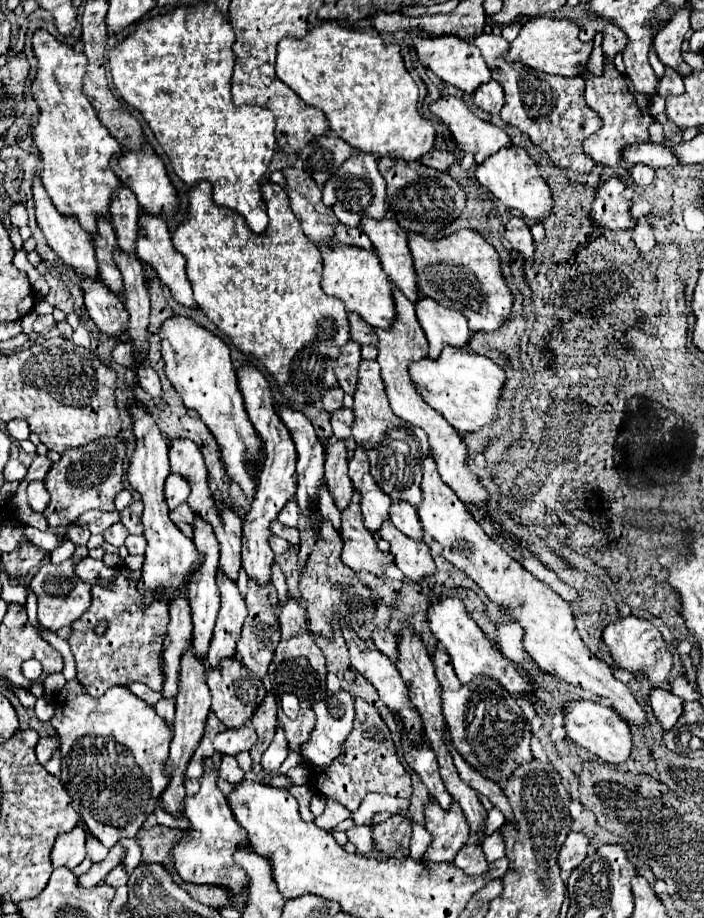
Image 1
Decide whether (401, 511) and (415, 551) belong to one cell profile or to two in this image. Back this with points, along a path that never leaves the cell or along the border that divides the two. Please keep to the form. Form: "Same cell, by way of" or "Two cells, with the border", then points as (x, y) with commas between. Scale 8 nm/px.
Two cells, with the border (390, 519), (392, 521), (392, 524), (396, 526), (396, 528), (400, 530), (401, 533), (406, 534), (406, 536), (409, 536), (414, 540), (423, 541)

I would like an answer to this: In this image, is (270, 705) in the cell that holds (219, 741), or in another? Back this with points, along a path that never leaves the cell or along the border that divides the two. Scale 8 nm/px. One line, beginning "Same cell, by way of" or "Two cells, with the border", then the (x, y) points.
Two cells, with the border (249, 751), (258, 741), (256, 730), (254, 730), (250, 722)

